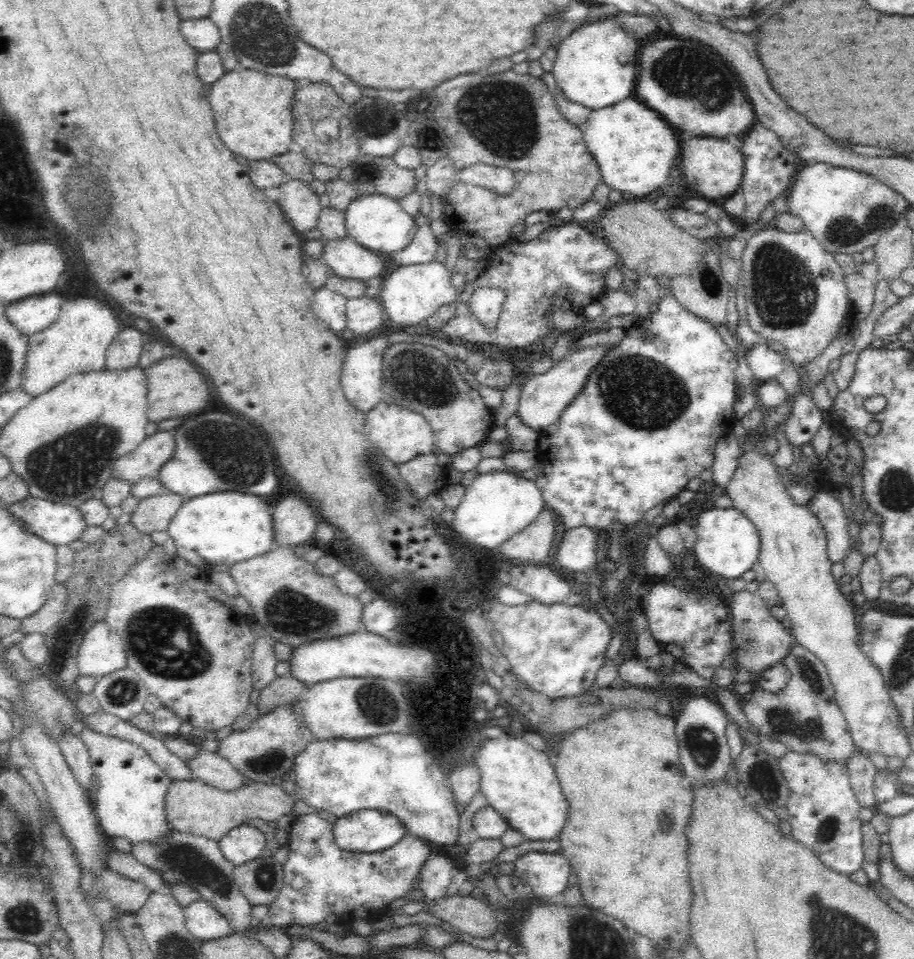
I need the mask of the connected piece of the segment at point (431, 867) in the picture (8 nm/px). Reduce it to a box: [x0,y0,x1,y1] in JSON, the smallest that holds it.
[416,852,456,900]

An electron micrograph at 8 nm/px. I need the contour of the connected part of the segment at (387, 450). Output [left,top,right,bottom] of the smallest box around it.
[365,400,437,465]

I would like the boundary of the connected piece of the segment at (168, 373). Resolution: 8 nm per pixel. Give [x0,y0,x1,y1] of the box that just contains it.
[143,356,212,423]

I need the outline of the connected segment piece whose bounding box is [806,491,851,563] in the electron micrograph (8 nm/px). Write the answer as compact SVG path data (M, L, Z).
M815 492L806 508L818 517L827 539L830 562L843 562L851 550L849 520L839 498L833 492Z

